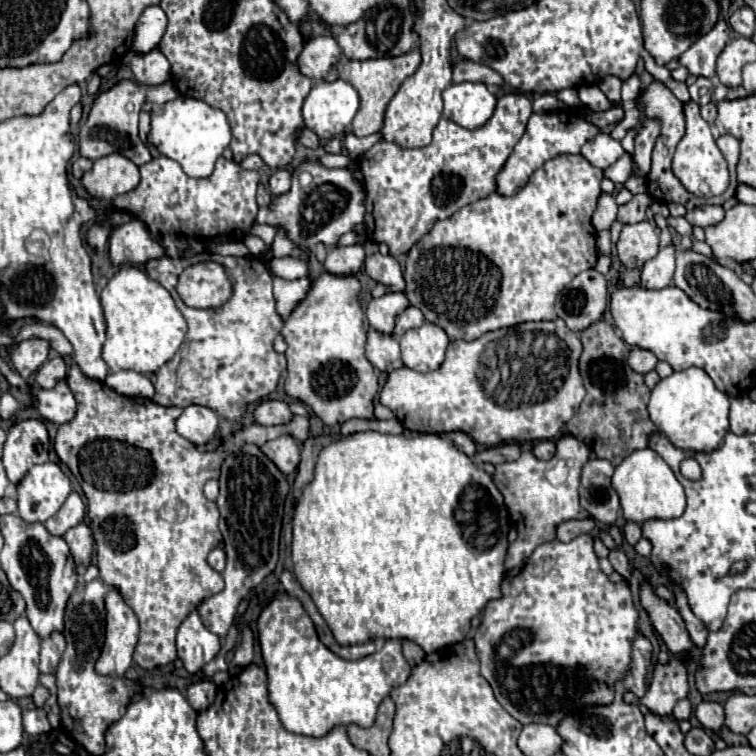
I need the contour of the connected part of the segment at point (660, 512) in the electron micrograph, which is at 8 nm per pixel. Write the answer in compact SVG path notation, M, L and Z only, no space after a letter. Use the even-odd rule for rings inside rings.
M652 449L630 453L616 467L612 477L612 487L620 497L620 505L626 521L644 523L648 519L674 519L674 517L680 517L686 507L682 485L674 477L672 469L666 465L666 461Z

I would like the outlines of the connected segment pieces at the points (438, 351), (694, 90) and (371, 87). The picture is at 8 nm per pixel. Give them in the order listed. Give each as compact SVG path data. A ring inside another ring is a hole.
M432 323L406 331L400 339L402 363L414 371L434 371L442 365L448 347L448 335Z
M698 77L696 83L688 87L688 91L690 91L690 97L692 97L698 105L706 105L706 103L712 101L714 85L712 85L712 81L706 79L706 77Z
M418 47L410 49L406 55L400 55L400 57L382 57L382 59L366 59L366 61L344 59L342 61L340 77L344 81L352 83L352 87L360 95L360 109L358 109L354 121L352 121L352 133L354 135L364 137L364 135L372 135L372 133L380 131L388 101L394 97L394 93L398 91L400 83L418 69L418 65L420 65L420 51L418 51Z

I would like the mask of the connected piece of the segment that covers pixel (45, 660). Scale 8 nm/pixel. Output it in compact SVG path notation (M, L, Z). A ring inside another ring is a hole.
M54 631L54 635L48 635L46 639L42 639L42 647L40 647L40 671L42 673L56 673L64 647L66 643L60 631Z

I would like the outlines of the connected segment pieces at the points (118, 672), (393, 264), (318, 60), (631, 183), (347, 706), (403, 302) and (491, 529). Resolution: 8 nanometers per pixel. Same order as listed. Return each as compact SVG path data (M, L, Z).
M108 587L104 603L106 639L96 663L96 671L102 675L124 677L132 663L132 651L138 643L138 619L116 587Z
M374 253L366 257L366 273L380 285L384 285L388 291L404 291L406 283L402 277L402 269L398 261L392 255L380 255Z
M312 37L306 41L304 51L298 57L298 67L312 81L322 81L340 59L342 49L334 37Z
M631 177L627 180L624 186L632 193L632 194L640 194L647 192L647 183L646 179L643 177Z
M276 593L262 607L256 629L268 677L268 699L282 725L296 735L322 737L332 727L350 723L370 727L376 719L380 701L394 687L406 683L410 675L400 641L388 641L374 655L358 661L346 661L334 655L320 643L314 623L302 603L288 593Z
M386 293L382 297L376 297L368 303L366 307L366 317L370 327L374 327L376 331L384 331L384 333L392 333L394 331L394 321L396 317L408 307L408 299L404 293Z
M376 431L354 433L348 437L340 437L326 445L314 467L314 479L304 487L302 495L296 501L294 517L292 517L292 563L294 577L302 585L302 589L312 597L320 615L326 619L332 629L336 641L340 645L356 645L366 643L376 637L386 639L410 639L418 643L426 653L434 653L442 647L460 643L468 629L470 619L478 615L490 599L500 597L500 581L504 575L504 557L506 557L506 533L508 533L508 511L504 507L504 499L492 477L486 471L478 471L470 457L458 451L450 439L440 437L436 433L406 437L406 435L382 435Z

